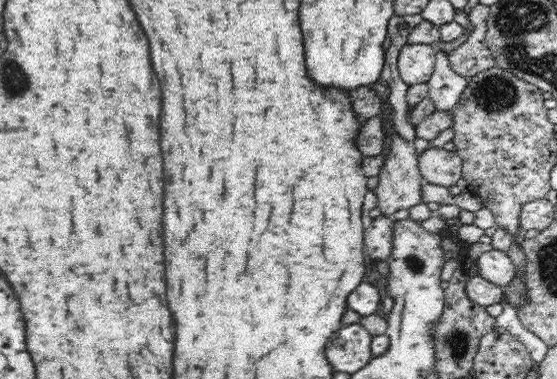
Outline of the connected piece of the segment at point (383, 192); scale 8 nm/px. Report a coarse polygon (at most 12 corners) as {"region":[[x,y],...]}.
{"region":[[393,125],[374,191],[391,216],[425,203],[413,142]]}

